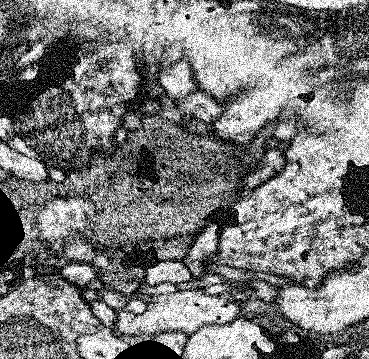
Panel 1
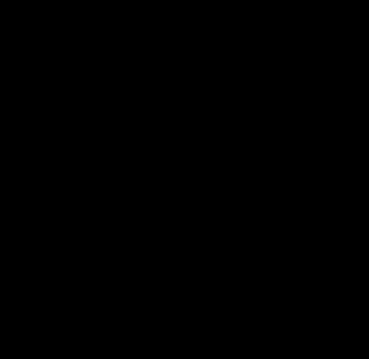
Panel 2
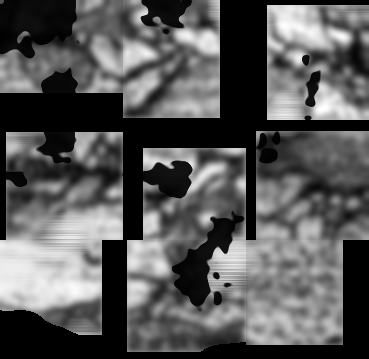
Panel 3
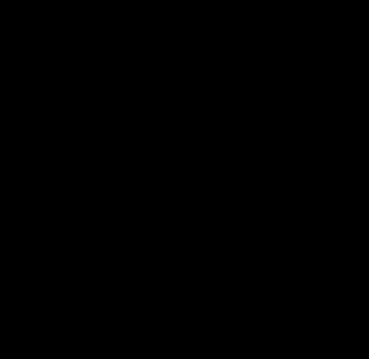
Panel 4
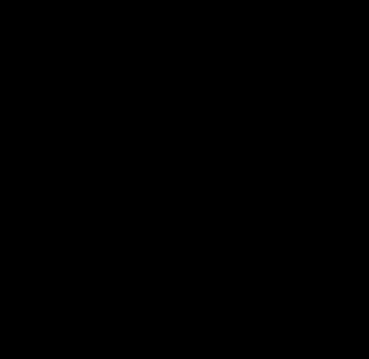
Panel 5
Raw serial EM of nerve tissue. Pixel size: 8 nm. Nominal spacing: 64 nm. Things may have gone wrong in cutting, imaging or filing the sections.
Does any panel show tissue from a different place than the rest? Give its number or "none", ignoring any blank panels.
none

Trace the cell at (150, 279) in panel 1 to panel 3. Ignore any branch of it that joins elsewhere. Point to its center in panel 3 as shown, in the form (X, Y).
(203, 38)

